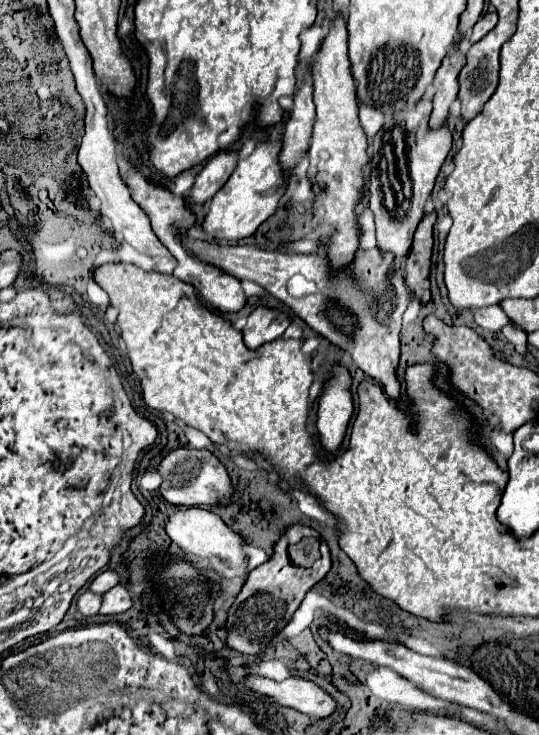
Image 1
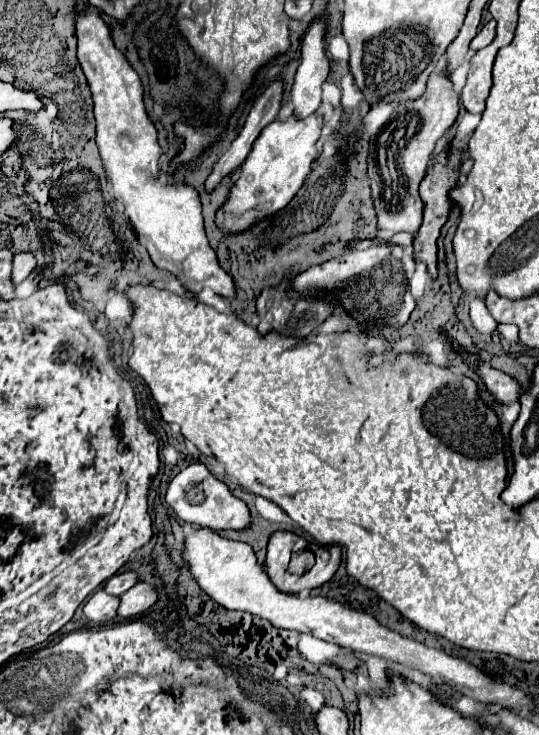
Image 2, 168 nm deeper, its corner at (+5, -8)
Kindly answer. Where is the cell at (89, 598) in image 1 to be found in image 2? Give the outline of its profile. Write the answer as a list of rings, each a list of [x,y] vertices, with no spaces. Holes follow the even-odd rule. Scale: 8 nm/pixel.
[[[102,588],[96,590],[88,602],[84,604],[84,616],[96,624],[104,624],[116,618],[118,614],[118,604],[120,598],[118,596],[108,596]]]

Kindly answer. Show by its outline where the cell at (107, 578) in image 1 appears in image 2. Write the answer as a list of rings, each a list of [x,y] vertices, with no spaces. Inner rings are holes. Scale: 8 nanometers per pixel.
[[[122,572],[122,574],[116,574],[112,576],[106,584],[104,584],[104,590],[112,596],[122,596],[126,590],[130,590],[134,584],[138,582],[138,574],[136,572]]]

